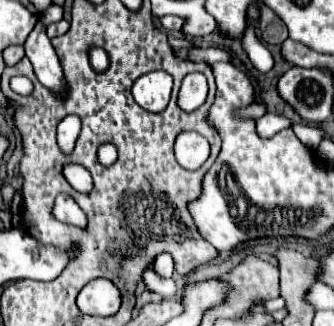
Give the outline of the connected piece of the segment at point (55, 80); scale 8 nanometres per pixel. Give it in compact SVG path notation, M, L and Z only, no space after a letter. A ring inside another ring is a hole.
M39 21L39 25L35 25L35 29L31 31L31 35L25 41L25 55L29 57L37 79L41 81L43 87L47 87L53 95L57 95L57 99L67 99L69 93L69 85L65 81L65 73L61 67L61 61L45 33L45 25Z

